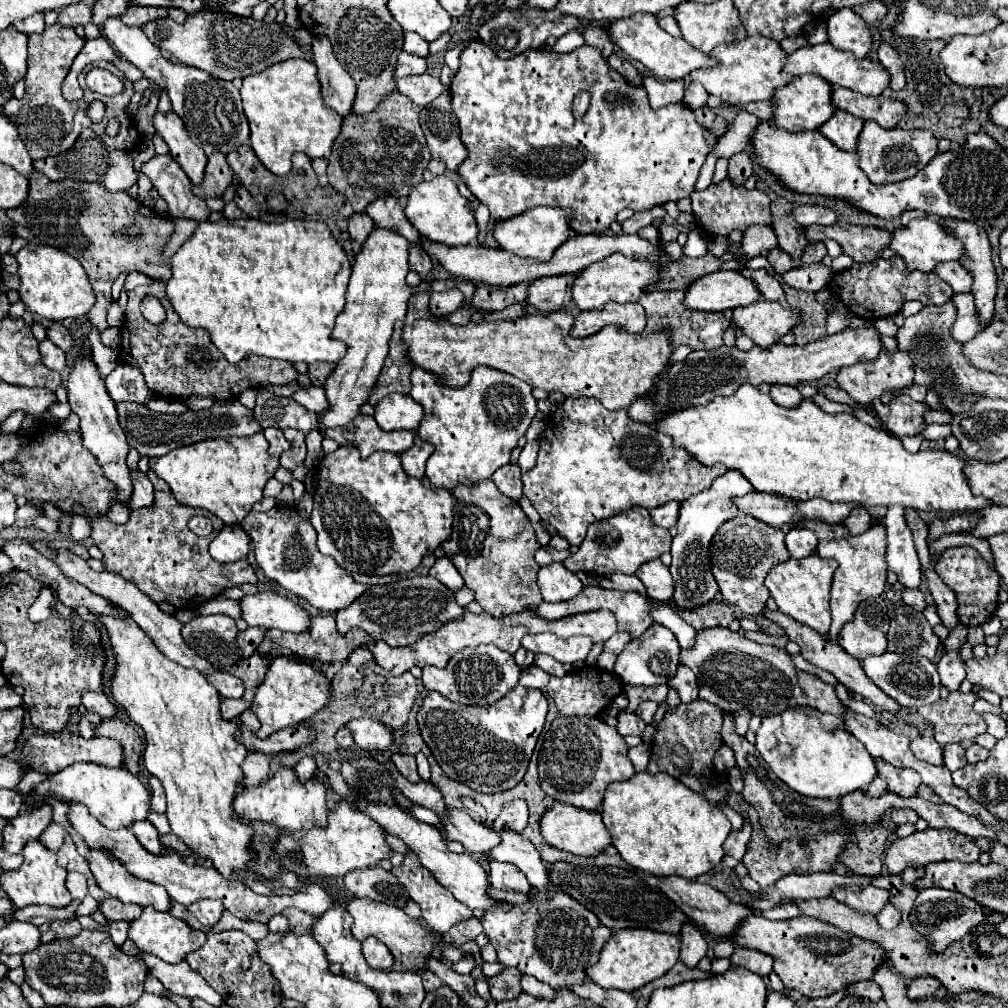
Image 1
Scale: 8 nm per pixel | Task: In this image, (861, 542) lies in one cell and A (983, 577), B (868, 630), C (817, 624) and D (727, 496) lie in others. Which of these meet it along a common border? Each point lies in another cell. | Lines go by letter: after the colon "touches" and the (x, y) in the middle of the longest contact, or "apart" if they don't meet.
A: apart
B: touches (853, 614)
C: touches (829, 590)
D: apart

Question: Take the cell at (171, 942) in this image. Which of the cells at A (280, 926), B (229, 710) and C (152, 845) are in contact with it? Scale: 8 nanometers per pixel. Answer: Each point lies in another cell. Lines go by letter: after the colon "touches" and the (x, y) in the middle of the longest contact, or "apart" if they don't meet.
A: apart
B: apart
C: apart

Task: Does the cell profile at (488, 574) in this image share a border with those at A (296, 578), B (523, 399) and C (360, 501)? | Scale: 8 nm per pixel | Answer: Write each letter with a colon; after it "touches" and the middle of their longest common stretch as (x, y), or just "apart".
A: apart
B: touches (471, 484)
C: touches (451, 529)

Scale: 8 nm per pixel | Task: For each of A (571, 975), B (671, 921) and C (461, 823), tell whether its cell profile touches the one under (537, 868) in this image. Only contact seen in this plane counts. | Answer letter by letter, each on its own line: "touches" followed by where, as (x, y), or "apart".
A: touches (540, 889)
B: touches (547, 875)
C: touches (494, 845)

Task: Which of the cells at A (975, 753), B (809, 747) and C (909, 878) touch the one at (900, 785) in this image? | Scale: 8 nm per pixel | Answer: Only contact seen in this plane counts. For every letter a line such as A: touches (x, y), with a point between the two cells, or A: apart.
A: apart
B: touches (876, 767)
C: apart

